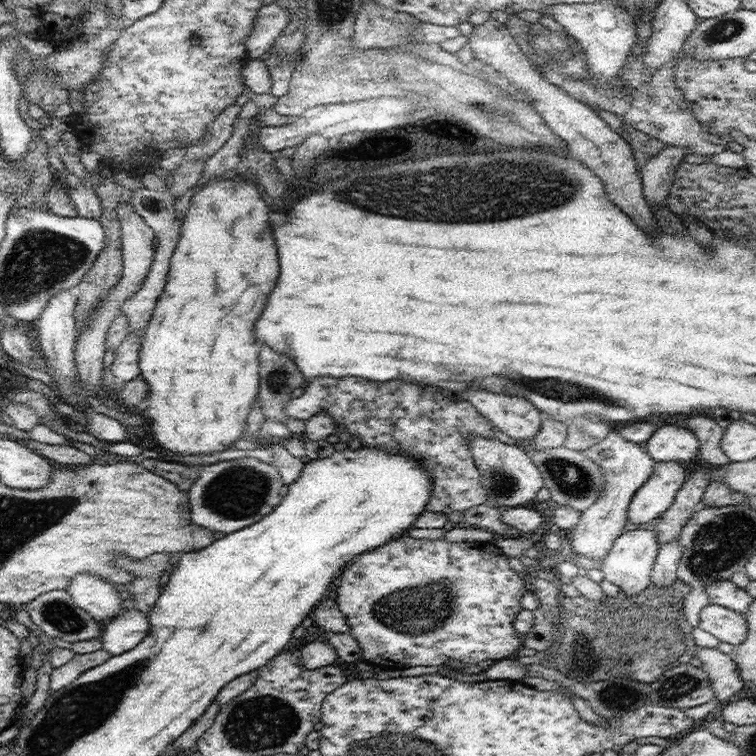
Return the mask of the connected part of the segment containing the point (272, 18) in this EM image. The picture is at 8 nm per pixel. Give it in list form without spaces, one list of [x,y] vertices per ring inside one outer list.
[[[278,2],[267,4],[258,11],[246,43],[249,59],[260,58],[262,54],[269,52],[289,23],[288,13],[289,10],[282,8]]]

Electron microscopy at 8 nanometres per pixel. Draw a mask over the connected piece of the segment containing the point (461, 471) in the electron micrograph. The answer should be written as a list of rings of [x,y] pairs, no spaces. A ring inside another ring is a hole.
[[[314,378],[304,386],[304,393],[291,398],[284,405],[284,412],[289,418],[307,421],[320,413],[326,413],[336,424],[346,426],[349,434],[360,438],[364,447],[380,449],[391,453],[415,456],[429,472],[433,480],[433,491],[426,502],[425,510],[448,515],[452,512],[464,513],[466,510],[484,504],[488,495],[482,488],[481,476],[471,450],[470,439],[476,435],[486,438],[494,436],[493,424],[472,406],[461,394],[443,389],[428,387],[402,380],[390,380],[390,384],[374,384],[374,380],[358,378]]]

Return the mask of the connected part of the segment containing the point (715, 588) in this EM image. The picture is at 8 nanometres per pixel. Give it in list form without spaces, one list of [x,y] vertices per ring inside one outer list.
[[[731,580],[714,581],[706,587],[704,596],[709,598],[710,605],[718,604],[743,615],[753,601],[745,589],[738,587]]]

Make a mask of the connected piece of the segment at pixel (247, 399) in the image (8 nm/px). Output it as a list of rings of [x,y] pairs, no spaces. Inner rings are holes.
[[[232,178],[234,182],[207,182],[204,183],[191,198],[189,209],[181,221],[180,238],[174,253],[171,256],[168,279],[162,295],[154,308],[150,322],[144,330],[145,338],[142,341],[139,368],[141,377],[148,384],[149,395],[142,405],[142,414],[151,420],[152,436],[156,438],[162,448],[171,450],[178,455],[187,454],[212,454],[226,450],[243,436],[258,438],[259,430],[265,421],[265,414],[259,402],[256,401],[259,393],[260,374],[258,374],[258,350],[260,344],[254,340],[254,324],[258,316],[264,310],[266,298],[274,290],[274,284],[278,280],[278,254],[276,244],[272,236],[272,224],[270,224],[270,206],[262,200],[258,186],[252,182],[240,182],[242,178]]]

